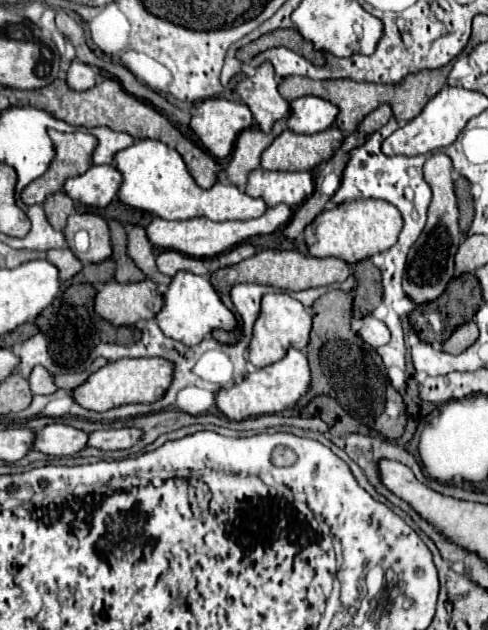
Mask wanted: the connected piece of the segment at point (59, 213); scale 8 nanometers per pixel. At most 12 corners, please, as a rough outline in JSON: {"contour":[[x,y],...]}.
{"contour":[[65,192],[43,202],[49,224],[65,230],[73,200]]}

